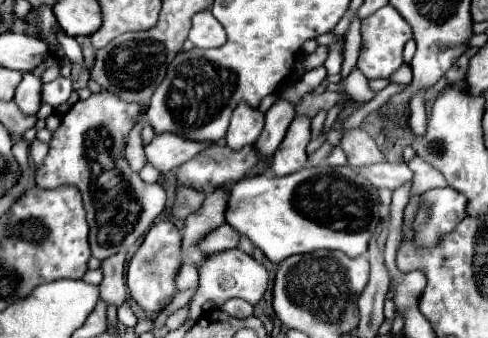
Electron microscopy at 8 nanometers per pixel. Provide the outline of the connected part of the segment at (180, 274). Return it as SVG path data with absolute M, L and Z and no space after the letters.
M185 263L185 267L181 265L181 269L177 271L175 279L177 279L177 289L179 291L185 291L189 287L195 287L195 283L197 283L197 269L193 265L187 265Z

